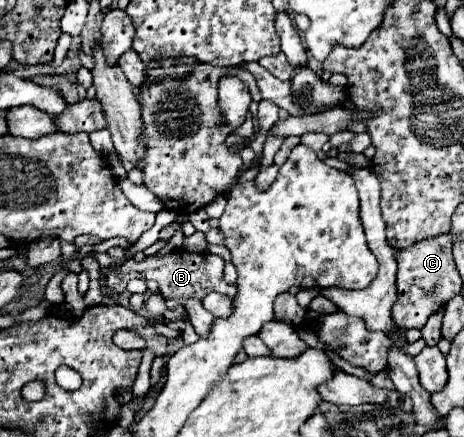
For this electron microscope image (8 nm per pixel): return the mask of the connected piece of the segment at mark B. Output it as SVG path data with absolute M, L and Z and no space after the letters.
M169 252L165 256L149 256L143 260L133 260L129 258L125 264L107 270L103 274L103 286L109 290L109 294L117 296L125 292L125 286L131 278L139 278L143 276L145 280L155 280L159 282L159 290L167 300L167 308L173 310L177 306L187 304L185 298L195 298L195 300L203 300L209 292L219 292L219 294L227 294L231 298L235 298L237 294L237 286L235 284L227 284L223 280L223 264L225 260L221 256L215 254L193 254L193 252Z

